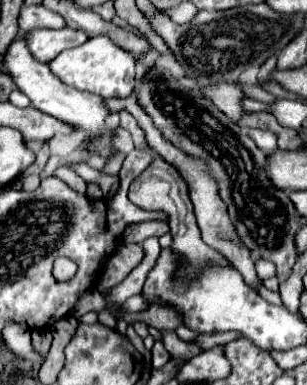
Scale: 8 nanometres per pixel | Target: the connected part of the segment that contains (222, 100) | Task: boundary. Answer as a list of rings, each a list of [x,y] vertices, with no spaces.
[[[218,83],[218,87],[206,87],[204,91],[214,105],[220,107],[220,111],[230,117],[234,123],[240,121],[242,115],[248,111],[242,107],[242,101],[246,99],[246,93],[242,91],[240,85],[228,85],[228,83]]]

